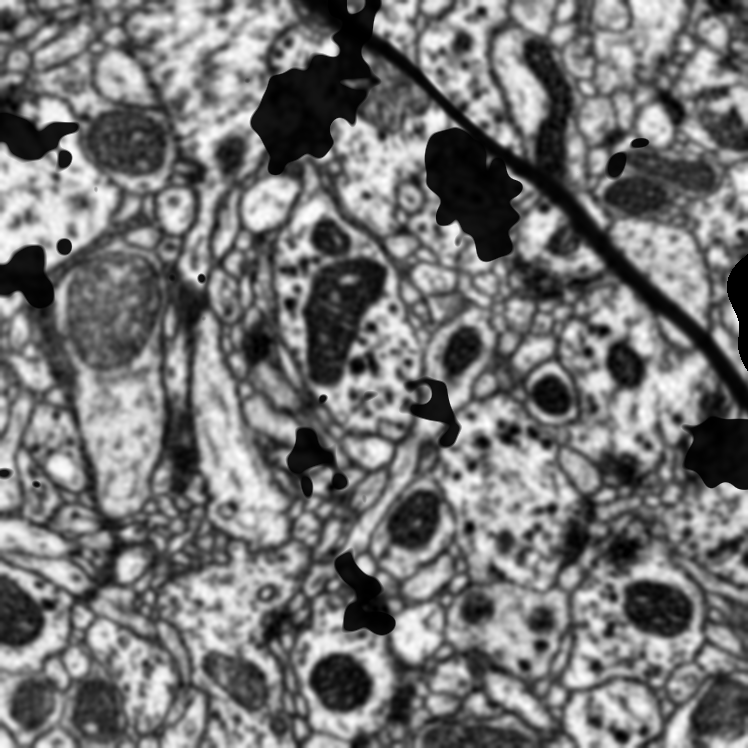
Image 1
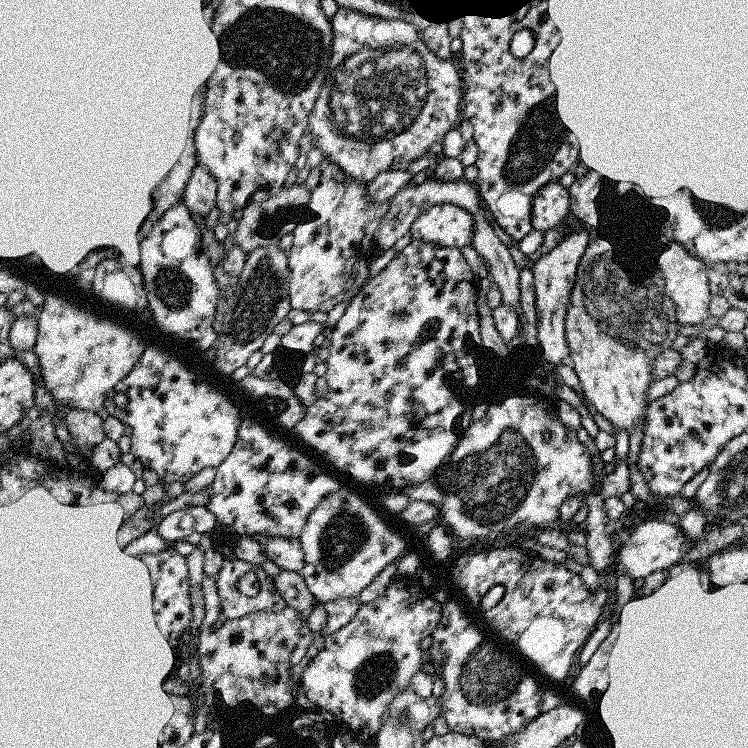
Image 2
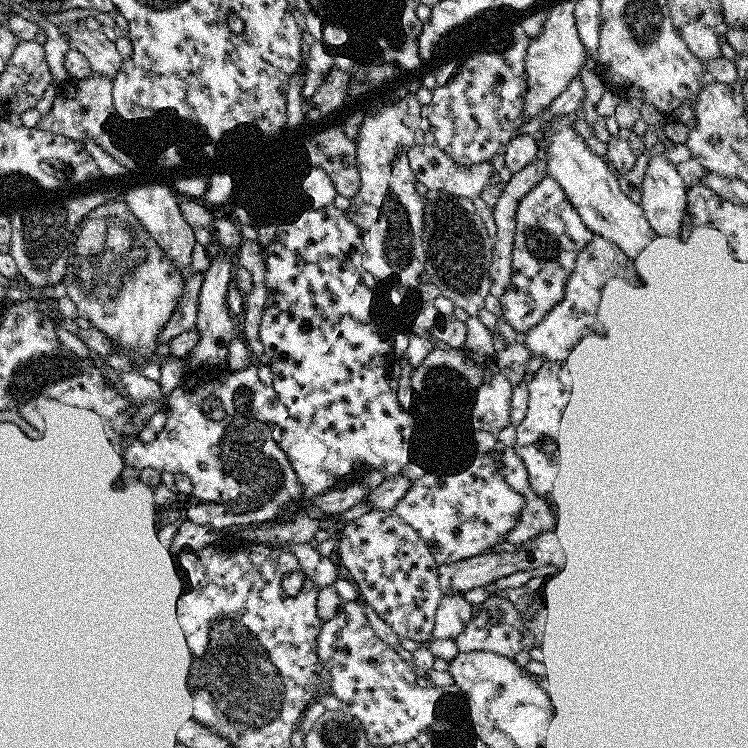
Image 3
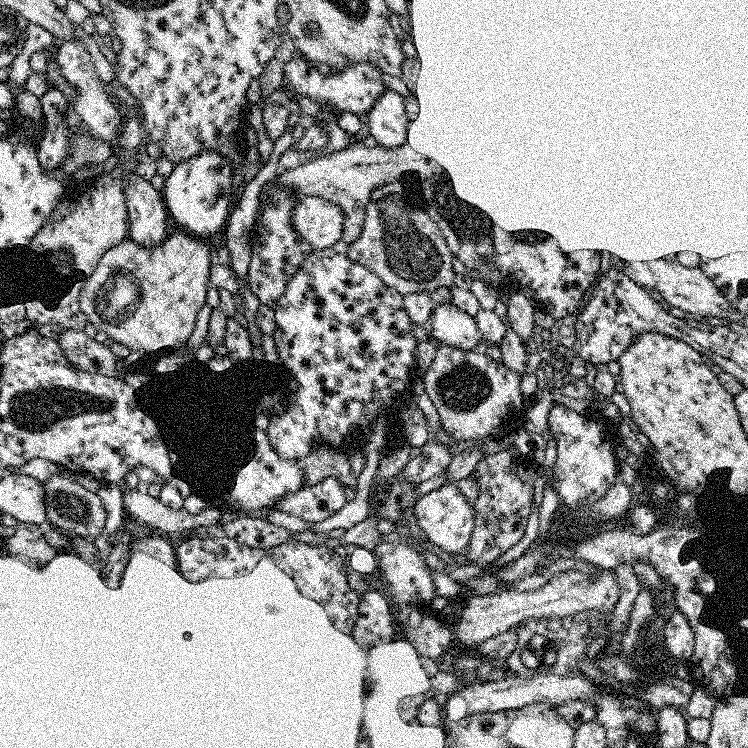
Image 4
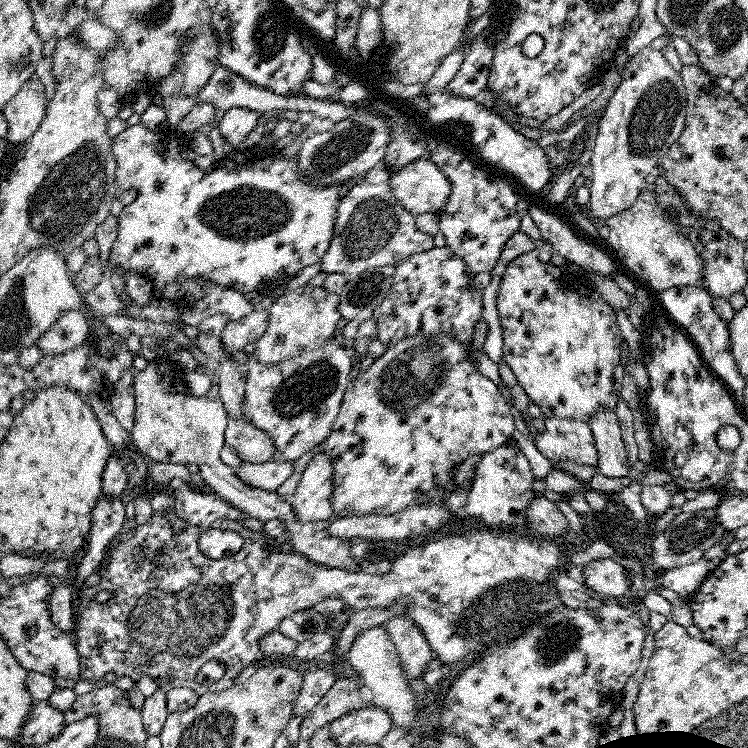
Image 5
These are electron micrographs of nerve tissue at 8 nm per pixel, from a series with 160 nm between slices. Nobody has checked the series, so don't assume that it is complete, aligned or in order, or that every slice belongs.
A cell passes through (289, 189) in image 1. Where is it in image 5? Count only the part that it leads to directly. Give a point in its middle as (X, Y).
(422, 187)

